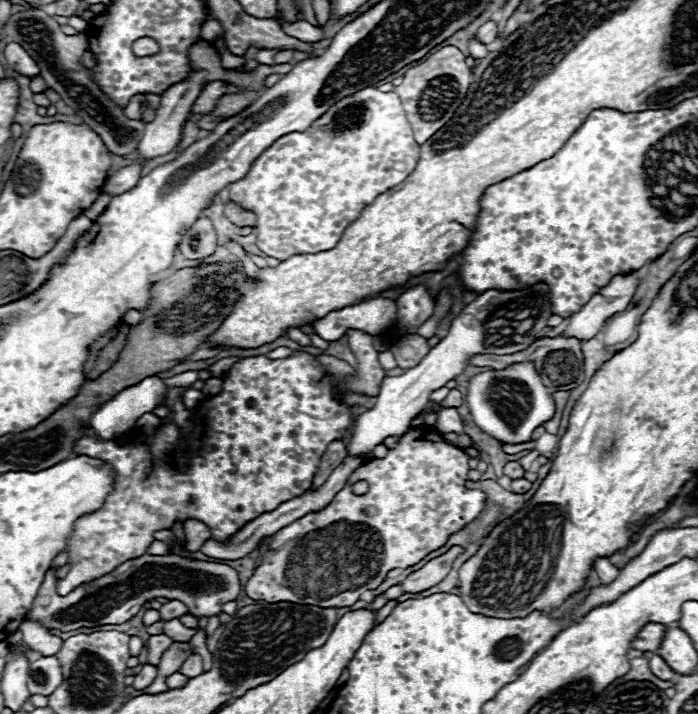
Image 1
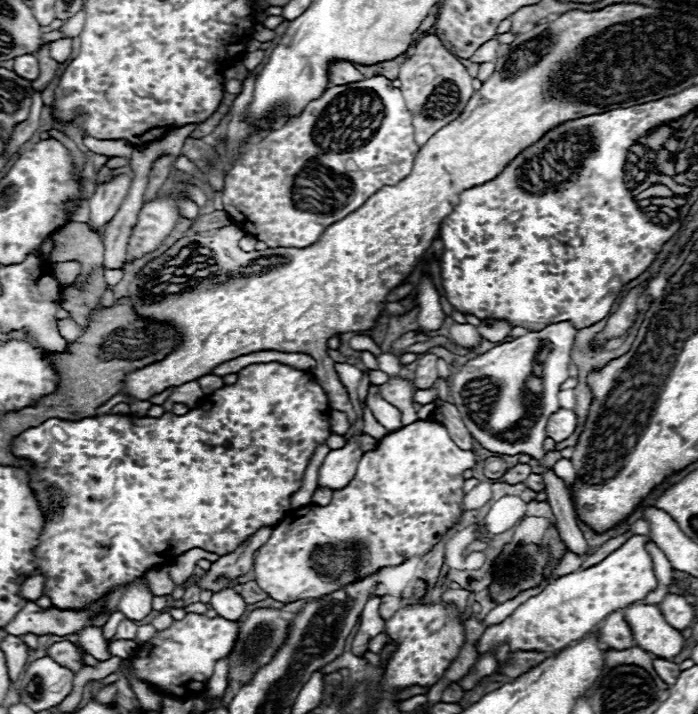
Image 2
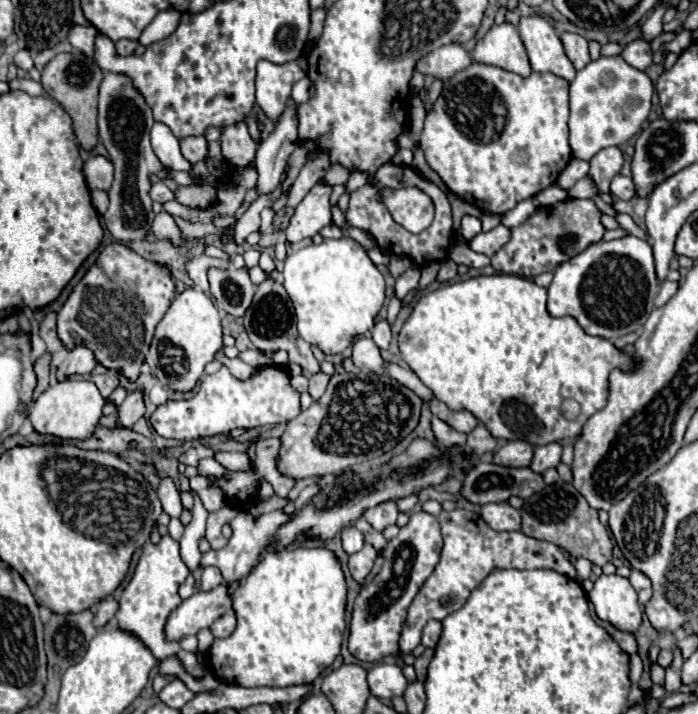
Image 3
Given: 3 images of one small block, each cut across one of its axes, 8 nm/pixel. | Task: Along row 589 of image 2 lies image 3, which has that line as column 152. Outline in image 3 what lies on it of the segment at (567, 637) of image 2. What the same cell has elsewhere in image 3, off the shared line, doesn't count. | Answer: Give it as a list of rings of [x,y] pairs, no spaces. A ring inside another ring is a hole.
[[[164,536],[158,546],[154,546],[152,542],[146,542],[140,562],[134,570],[134,576],[122,592],[120,610],[116,612],[116,622],[120,624],[120,628],[124,628],[124,632],[132,632],[132,636],[136,636],[158,660],[164,660],[164,656],[180,656],[180,664],[184,664],[184,670],[190,676],[204,678],[206,674],[204,664],[196,658],[196,654],[182,650],[178,642],[168,644],[168,640],[164,640],[164,624],[168,616],[172,614],[172,610],[176,610],[182,602],[178,596],[178,588],[188,574],[190,570],[180,558],[176,540],[172,540],[170,536]]]

